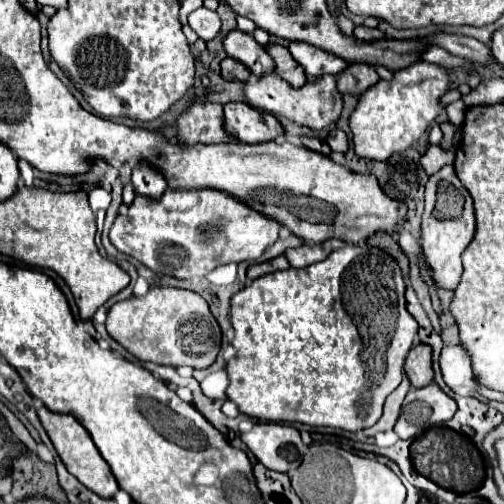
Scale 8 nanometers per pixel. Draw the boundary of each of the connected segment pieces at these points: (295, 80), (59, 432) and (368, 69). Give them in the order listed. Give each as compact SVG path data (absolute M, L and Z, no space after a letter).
M268 45L266 51L274 59L276 73L282 75L282 79L290 81L290 85L294 85L294 87L302 87L306 83L306 71L302 69L302 65L298 65L294 61L294 57L290 55L290 51L284 45Z
M42 407L42 409L38 411L38 417L40 417L40 421L42 421L42 425L44 425L44 429L46 429L50 441L54 443L54 447L56 447L56 451L58 451L62 463L66 465L66 469L68 469L82 485L86 485L90 491L98 493L102 499L112 499L114 493L118 491L116 479L114 479L114 475L112 475L108 463L102 459L100 451L96 449L96 445L94 445L92 437L88 435L88 431L86 431L74 417L52 413L52 411L48 411L46 407Z
M354 63L354 65L348 65L348 69L344 73L340 73L340 77L336 81L336 87L342 95L344 93L362 95L368 87L376 85L378 81L380 81L380 77L378 77L378 73L374 71L372 65Z

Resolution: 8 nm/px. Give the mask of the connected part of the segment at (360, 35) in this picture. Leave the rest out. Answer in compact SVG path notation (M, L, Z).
M358 25L354 29L354 37L360 39L360 41L376 41L376 39L386 39L386 35L380 31L380 29L368 29L368 27L362 27Z

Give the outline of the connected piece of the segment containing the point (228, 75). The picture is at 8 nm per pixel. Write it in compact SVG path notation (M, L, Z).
M226 57L220 65L222 65L220 75L226 81L248 81L248 77L250 77L250 71L246 67L242 67L240 61L234 61L232 57Z

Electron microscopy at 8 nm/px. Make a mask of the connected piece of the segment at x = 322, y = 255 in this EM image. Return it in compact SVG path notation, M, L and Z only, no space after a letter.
M326 241L326 243L318 243L318 245L308 245L308 243L300 245L296 249L288 249L284 255L292 267L306 267L310 263L326 259L326 255L330 255L330 251L332 251L332 245L330 245L330 241Z

